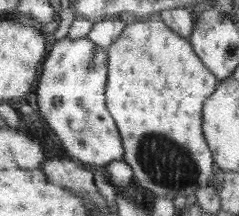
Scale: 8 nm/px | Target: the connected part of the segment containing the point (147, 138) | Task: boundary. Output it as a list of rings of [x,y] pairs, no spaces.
[[[148,19],[139,20],[125,26],[123,33],[114,45],[108,50],[110,59],[109,78],[107,84],[106,103],[111,107],[111,113],[115,121],[119,123],[119,131],[123,135],[123,147],[125,147],[125,162],[134,170],[134,180],[137,185],[147,188],[158,196],[179,197],[179,195],[189,195],[197,193],[199,188],[211,185],[213,174],[214,155],[211,147],[207,144],[206,136],[203,132],[204,107],[207,99],[210,99],[215,90],[218,89],[219,81],[217,76],[195,52],[195,48],[186,36],[179,35],[173,28],[169,27],[163,20],[149,21]]]

